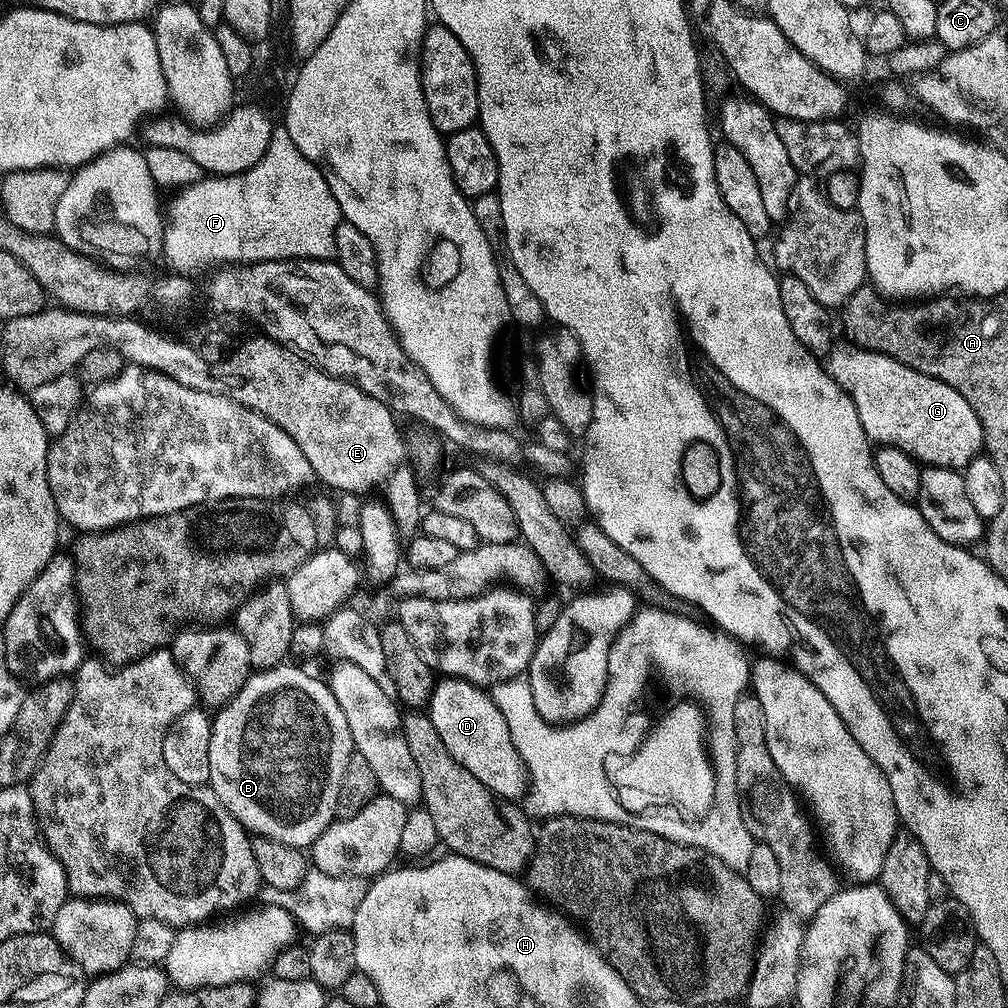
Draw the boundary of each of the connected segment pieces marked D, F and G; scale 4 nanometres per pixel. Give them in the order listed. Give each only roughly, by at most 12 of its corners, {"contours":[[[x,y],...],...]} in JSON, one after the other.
{"contours":[[[435,685],[426,712],[446,750],[509,802],[528,768],[481,685]],[[283,126],[253,168],[181,187],[172,264],[336,255],[324,173]],[[837,343],[826,367],[873,445],[963,470],[978,414],[954,386]]]}

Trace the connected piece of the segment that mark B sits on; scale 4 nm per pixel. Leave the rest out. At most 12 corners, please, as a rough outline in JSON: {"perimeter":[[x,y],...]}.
{"perimeter":[[285,662],[215,713],[208,784],[249,833],[308,850],[354,745]]}

